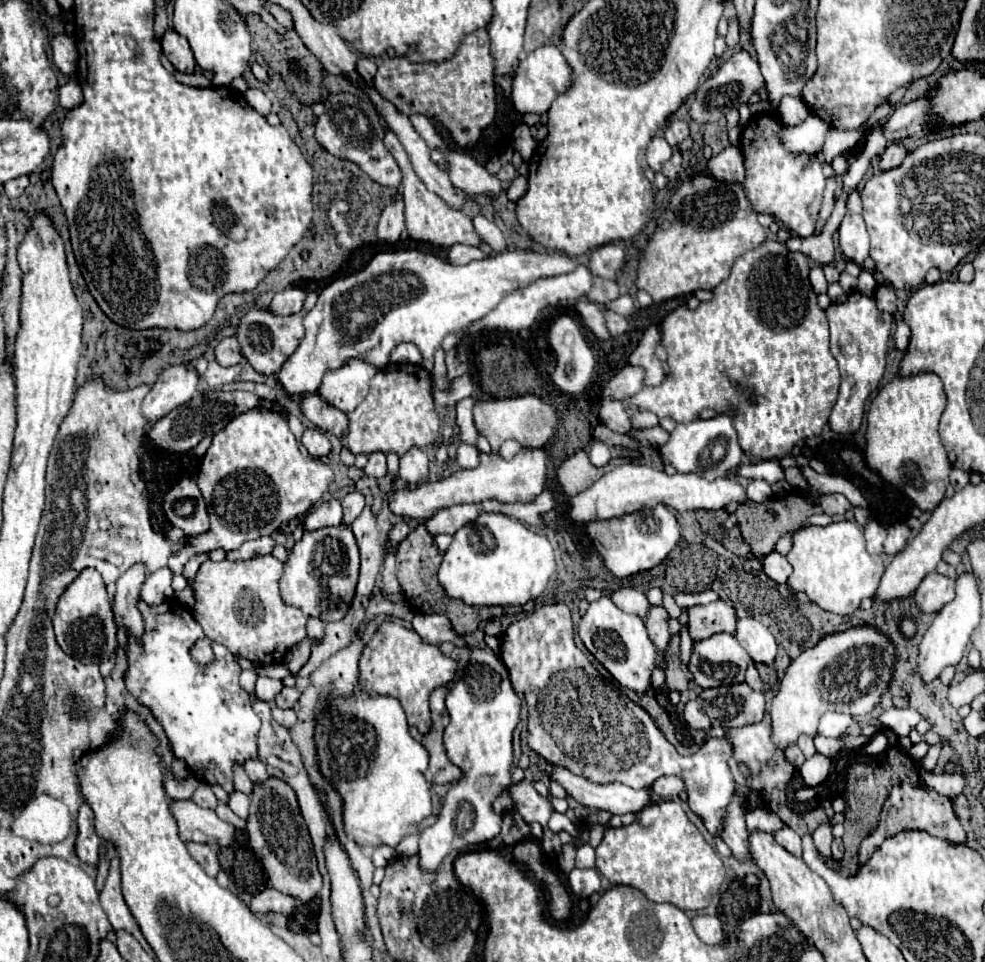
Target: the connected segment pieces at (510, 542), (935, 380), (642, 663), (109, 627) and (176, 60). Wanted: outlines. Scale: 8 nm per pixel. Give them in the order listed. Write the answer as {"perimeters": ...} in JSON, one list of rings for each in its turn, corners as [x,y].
{"perimeters":[[[[481,513],[479,519],[461,527],[455,535],[451,545],[443,555],[443,563],[439,567],[439,583],[447,591],[449,597],[461,599],[467,605],[525,605],[531,599],[537,599],[547,583],[549,577],[555,573],[555,553],[547,537],[533,533],[521,521],[503,515],[503,513]]],[[[919,373],[907,379],[895,377],[887,383],[877,393],[867,413],[867,465],[879,471],[891,485],[901,487],[923,513],[931,513],[941,503],[949,485],[951,463],[937,433],[945,405],[947,397],[939,377],[933,373]]],[[[601,597],[589,605],[589,611],[579,623],[579,637],[587,651],[619,681],[619,685],[635,693],[645,693],[651,687],[653,667],[663,667],[663,661],[657,661],[657,651],[647,635],[645,623],[637,615],[623,613],[609,597]]],[[[83,569],[79,577],[65,589],[57,603],[53,625],[61,649],[79,661],[101,663],[115,653],[117,625],[113,621],[113,609],[105,591],[105,583],[95,569]]],[[[167,31],[161,39],[161,47],[163,47],[163,53],[167,55],[167,59],[173,63],[173,67],[179,73],[193,73],[195,71],[193,51],[191,51],[185,37],[181,37],[175,31]]]]}

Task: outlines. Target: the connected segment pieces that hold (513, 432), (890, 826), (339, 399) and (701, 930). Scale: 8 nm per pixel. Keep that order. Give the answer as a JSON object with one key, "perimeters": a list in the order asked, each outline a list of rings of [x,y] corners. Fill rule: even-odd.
{"perimeters":[[[[525,395],[525,397],[511,397],[511,399],[477,401],[473,407],[473,419],[475,419],[479,435],[487,437],[491,449],[497,453],[499,447],[503,445],[503,441],[507,441],[507,439],[515,439],[523,447],[543,447],[555,433],[557,413],[543,399]]],[[[901,783],[901,785],[895,785],[883,805],[883,811],[881,811],[881,821],[879,821],[879,827],[875,833],[871,833],[863,843],[861,843],[861,849],[859,849],[859,863],[863,865],[871,855],[873,851],[883,843],[885,837],[891,837],[899,831],[909,831],[909,829],[917,829],[917,831],[927,831],[929,835],[937,837],[937,839],[943,839],[943,841],[949,841],[953,845],[965,845],[967,843],[967,833],[965,829],[961,827],[955,811],[953,811],[953,803],[949,797],[943,797],[939,795],[937,791],[931,791],[931,789],[923,789],[923,787],[911,787],[909,783]]],[[[349,359],[339,369],[327,371],[319,393],[333,407],[349,413],[353,411],[369,393],[369,383],[379,367],[369,365],[361,359]]],[[[699,915],[693,919],[693,929],[701,941],[707,945],[717,945],[723,941],[723,929],[717,915]]]]}

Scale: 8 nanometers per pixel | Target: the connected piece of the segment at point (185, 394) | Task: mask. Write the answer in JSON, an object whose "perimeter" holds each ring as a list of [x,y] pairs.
{"perimeter":[[[189,363],[171,365],[165,369],[143,401],[143,413],[149,423],[155,423],[175,407],[189,401],[197,393],[199,379],[197,369]]]}

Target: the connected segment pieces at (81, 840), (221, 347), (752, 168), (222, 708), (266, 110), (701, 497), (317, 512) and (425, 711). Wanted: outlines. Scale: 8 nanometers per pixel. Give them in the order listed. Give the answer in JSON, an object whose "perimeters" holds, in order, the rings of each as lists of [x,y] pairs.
{"perimeters":[[[[87,803],[81,805],[77,815],[77,841],[75,841],[75,853],[81,863],[97,865],[101,839],[95,835],[93,829],[93,811]]],[[[227,337],[223,339],[217,347],[215,347],[215,359],[219,365],[223,367],[231,367],[231,365],[239,365],[243,355],[241,355],[241,347],[237,337]]],[[[775,111],[753,115],[749,125],[743,127],[739,149],[745,159],[745,193],[757,213],[773,215],[795,235],[809,237],[813,235],[825,189],[823,163],[819,157],[809,157],[807,153],[789,153],[781,145],[781,129],[783,123]]],[[[139,601],[137,609],[145,621],[145,633],[141,639],[133,635],[127,639],[127,689],[161,721],[175,757],[185,761],[199,781],[221,785],[233,793],[233,765],[245,765],[247,759],[259,757],[257,731],[261,727],[247,693],[239,687],[239,663],[219,643],[213,643],[213,663],[195,663],[191,649],[205,633],[191,611],[189,619],[185,617],[187,611],[179,603],[165,601],[161,605],[145,605],[145,601]]],[[[251,89],[244,93],[245,100],[257,113],[268,115],[271,112],[270,101],[260,89]]],[[[629,463],[613,469],[611,473],[603,475],[595,485],[571,497],[569,517],[577,523],[587,523],[591,519],[621,517],[625,513],[633,513],[643,507],[655,507],[657,503],[663,503],[675,511],[697,511],[697,509],[717,511],[725,509],[733,501],[739,505],[749,501],[745,487],[733,477],[717,477],[715,481],[705,481],[697,473],[667,475],[665,471],[657,471],[653,467]]],[[[331,499],[327,503],[321,503],[305,517],[305,529],[321,529],[329,525],[341,525],[343,523],[343,507],[339,499]]],[[[383,621],[375,635],[365,643],[359,661],[359,687],[369,695],[391,695],[397,697],[407,713],[409,725],[415,725],[423,735],[431,729],[429,695],[435,687],[453,681],[457,663],[443,655],[439,647],[421,641],[413,629],[405,629],[393,621]]]]}

